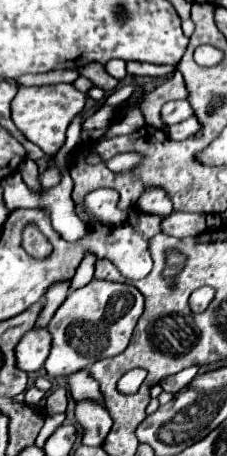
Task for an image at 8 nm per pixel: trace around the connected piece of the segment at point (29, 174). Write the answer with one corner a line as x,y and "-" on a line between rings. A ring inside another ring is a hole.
24,159
24,161
22,161
20,173
22,173
24,183
26,183
30,189
34,189
34,191
40,191
40,189
42,189
42,187
38,185
38,167
36,167
36,163
34,163
32,159

